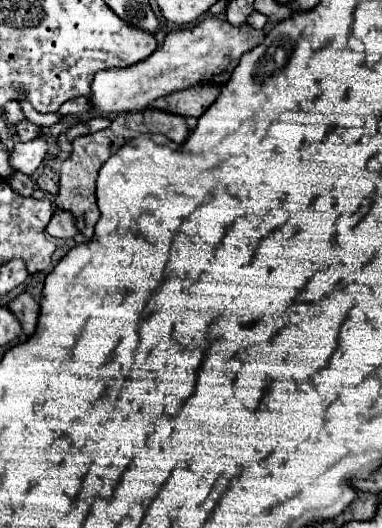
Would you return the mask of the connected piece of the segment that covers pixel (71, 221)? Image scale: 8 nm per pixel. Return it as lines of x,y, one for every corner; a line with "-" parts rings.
56,211
50,219
50,223
46,225
46,233
56,237
56,239
70,239
78,233
76,229
76,219
72,213
68,211

